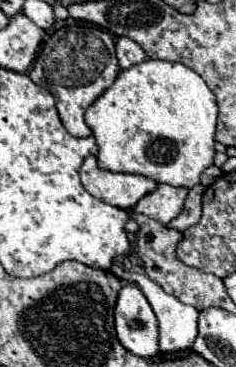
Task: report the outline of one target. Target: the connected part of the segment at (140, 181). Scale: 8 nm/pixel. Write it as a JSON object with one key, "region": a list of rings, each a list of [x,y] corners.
{"region":[[[88,156],[80,168],[80,178],[94,198],[124,210],[132,210],[136,202],[156,188],[156,182],[138,174],[116,174],[98,168],[96,156]]]}

